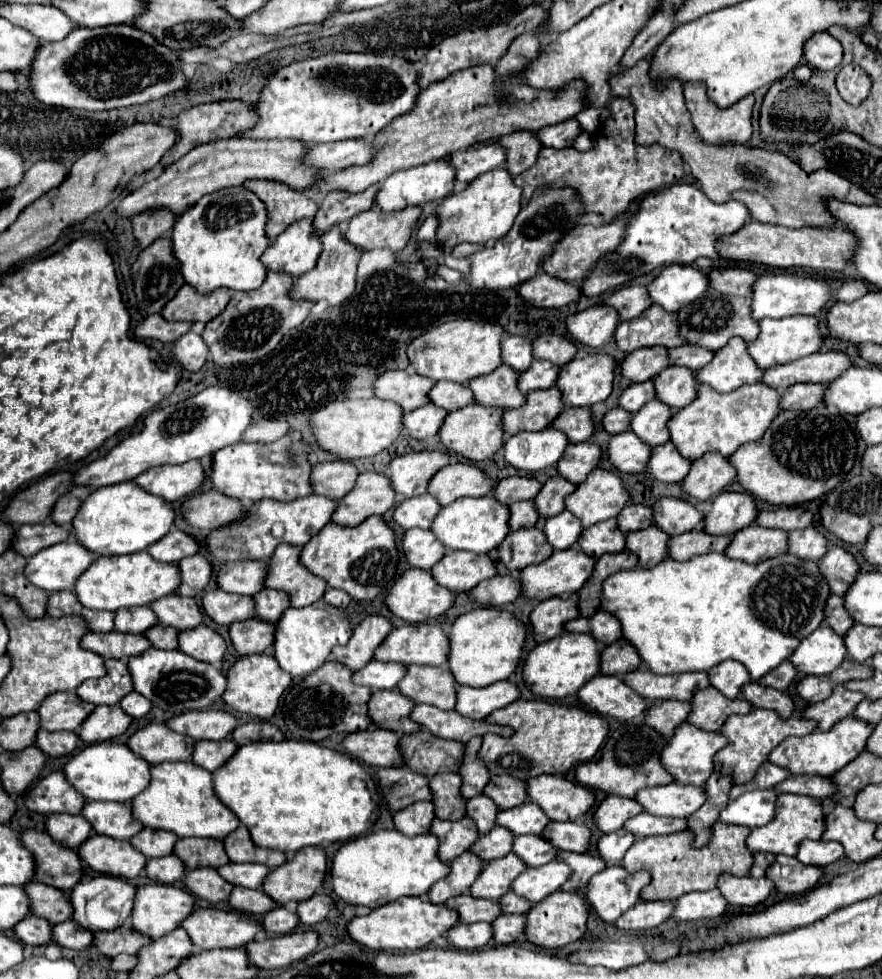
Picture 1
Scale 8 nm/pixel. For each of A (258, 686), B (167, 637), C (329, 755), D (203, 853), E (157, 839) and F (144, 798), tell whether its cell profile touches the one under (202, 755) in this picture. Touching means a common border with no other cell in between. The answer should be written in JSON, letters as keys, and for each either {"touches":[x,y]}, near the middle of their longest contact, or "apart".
{"A":"apart","B":"apart","C":{"touches":[227,761]},"D":"apart","E":"apart","F":{"touches":[201,766]}}

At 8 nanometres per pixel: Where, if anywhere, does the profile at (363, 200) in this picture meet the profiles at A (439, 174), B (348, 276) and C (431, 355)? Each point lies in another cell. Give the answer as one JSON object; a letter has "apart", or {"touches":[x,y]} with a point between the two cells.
{"A":{"touches":[374,195]},"B":{"touches":[330,228]},"C":"apart"}

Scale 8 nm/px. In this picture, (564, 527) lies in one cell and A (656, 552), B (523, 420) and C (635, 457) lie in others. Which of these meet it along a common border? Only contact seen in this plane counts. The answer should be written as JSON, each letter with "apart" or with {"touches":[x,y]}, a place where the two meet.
{"A":"apart","B":"apart","C":"apart"}

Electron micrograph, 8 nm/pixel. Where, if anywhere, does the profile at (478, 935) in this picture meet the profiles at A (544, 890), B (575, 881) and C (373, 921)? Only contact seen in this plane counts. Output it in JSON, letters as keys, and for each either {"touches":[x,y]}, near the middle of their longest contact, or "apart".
{"A":"apart","B":"apart","C":{"touches":[451,928]}}

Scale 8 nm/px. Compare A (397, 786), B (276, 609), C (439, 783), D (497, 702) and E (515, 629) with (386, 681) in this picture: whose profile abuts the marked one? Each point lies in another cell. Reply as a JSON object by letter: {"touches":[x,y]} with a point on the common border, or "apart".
{"A":"apart","B":"apart","C":"apart","D":"apart","E":"apart"}

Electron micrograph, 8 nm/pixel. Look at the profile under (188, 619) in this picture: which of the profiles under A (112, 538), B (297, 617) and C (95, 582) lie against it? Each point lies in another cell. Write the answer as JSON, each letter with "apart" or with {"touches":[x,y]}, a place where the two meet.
{"A":"apart","B":"apart","C":{"touches":[161,597]}}

